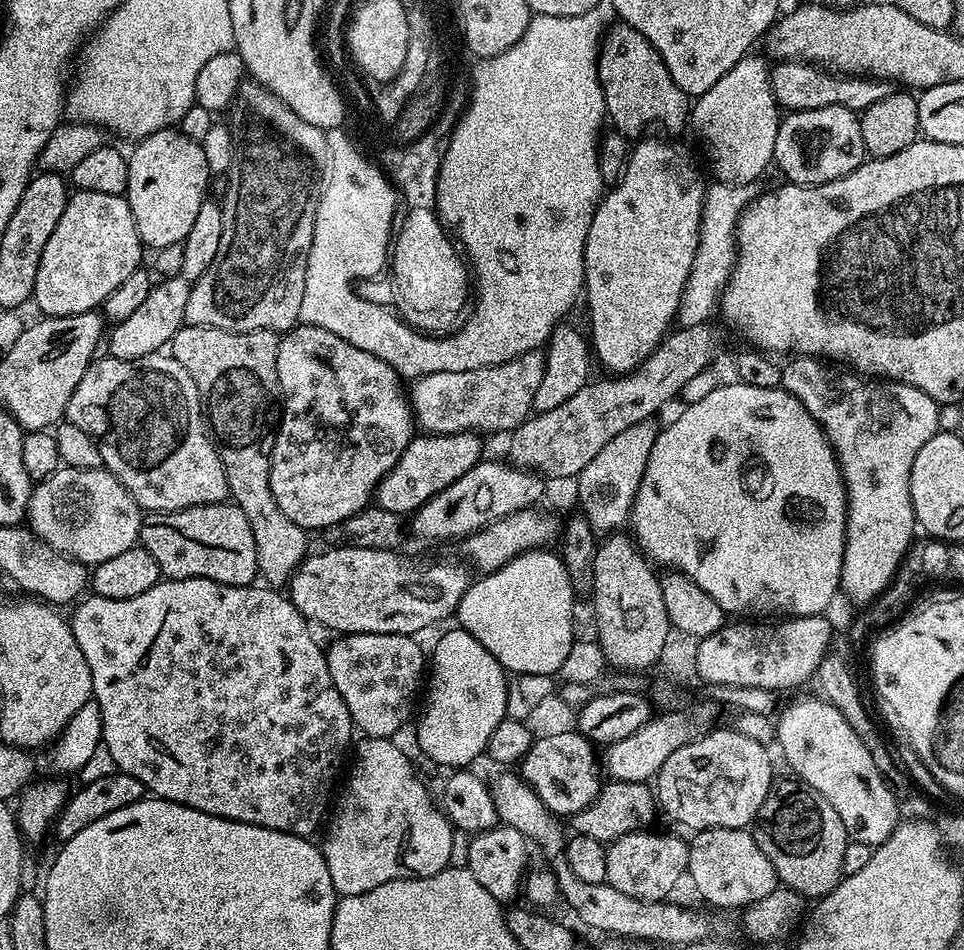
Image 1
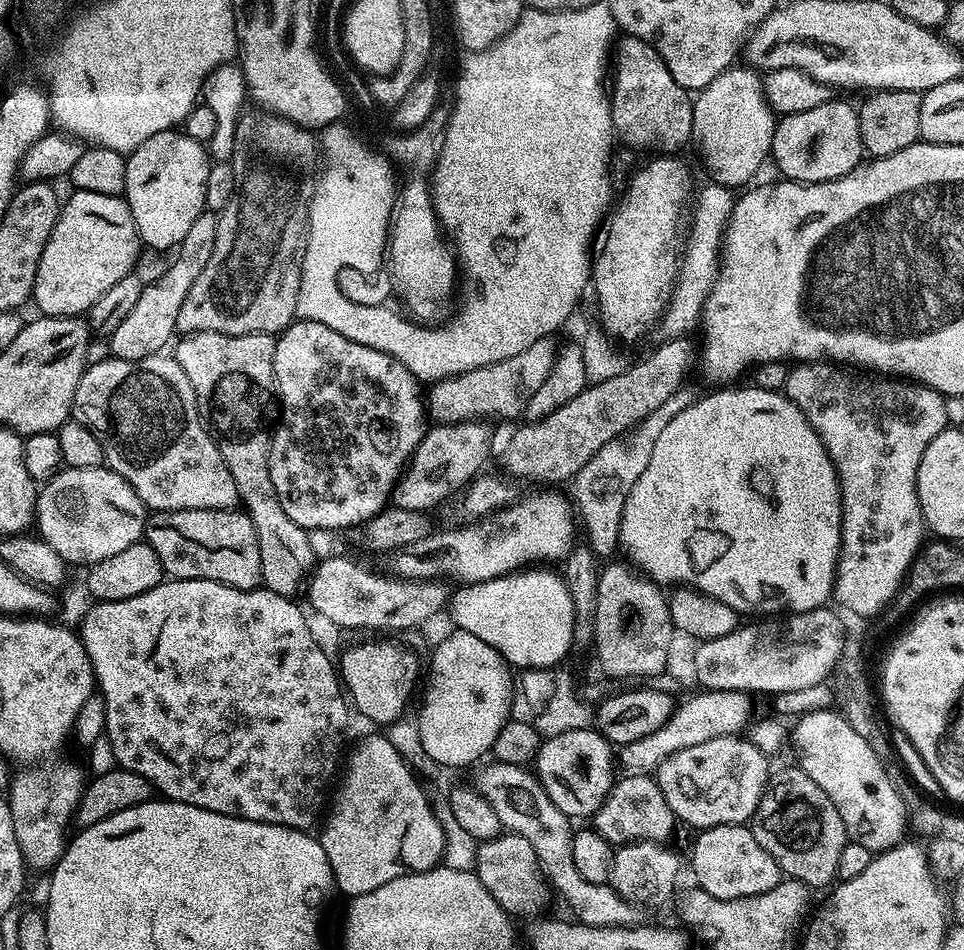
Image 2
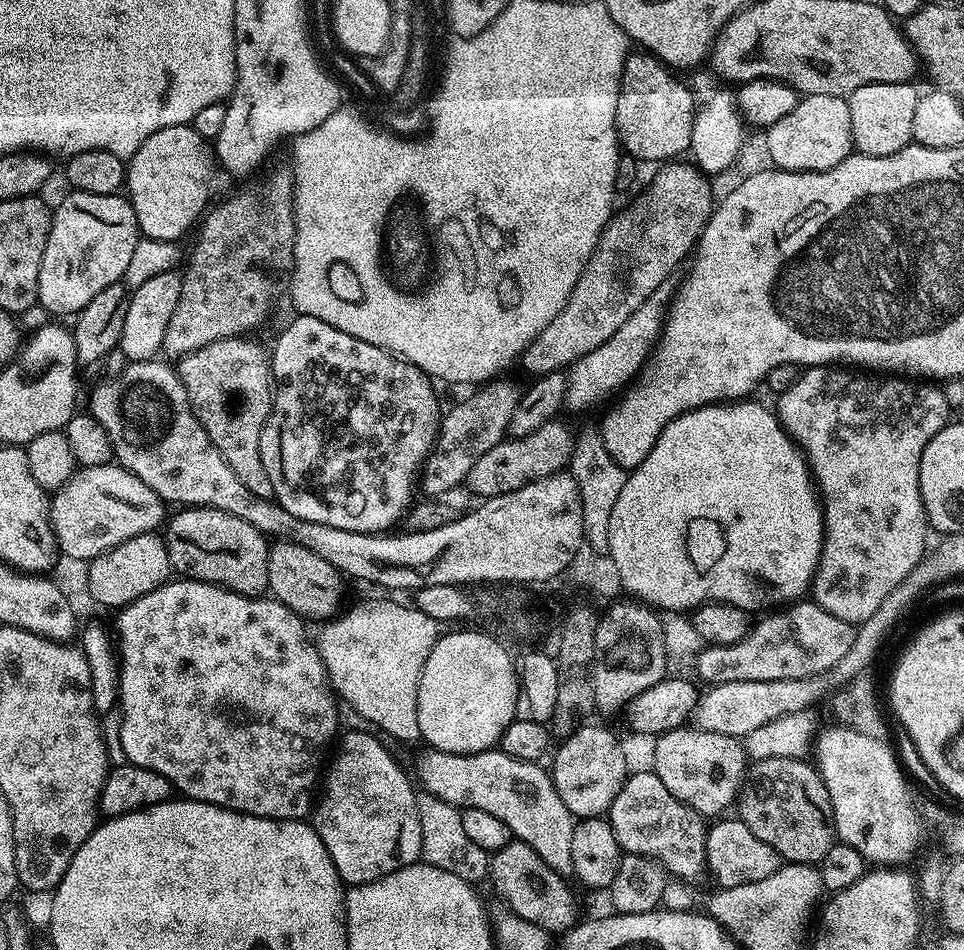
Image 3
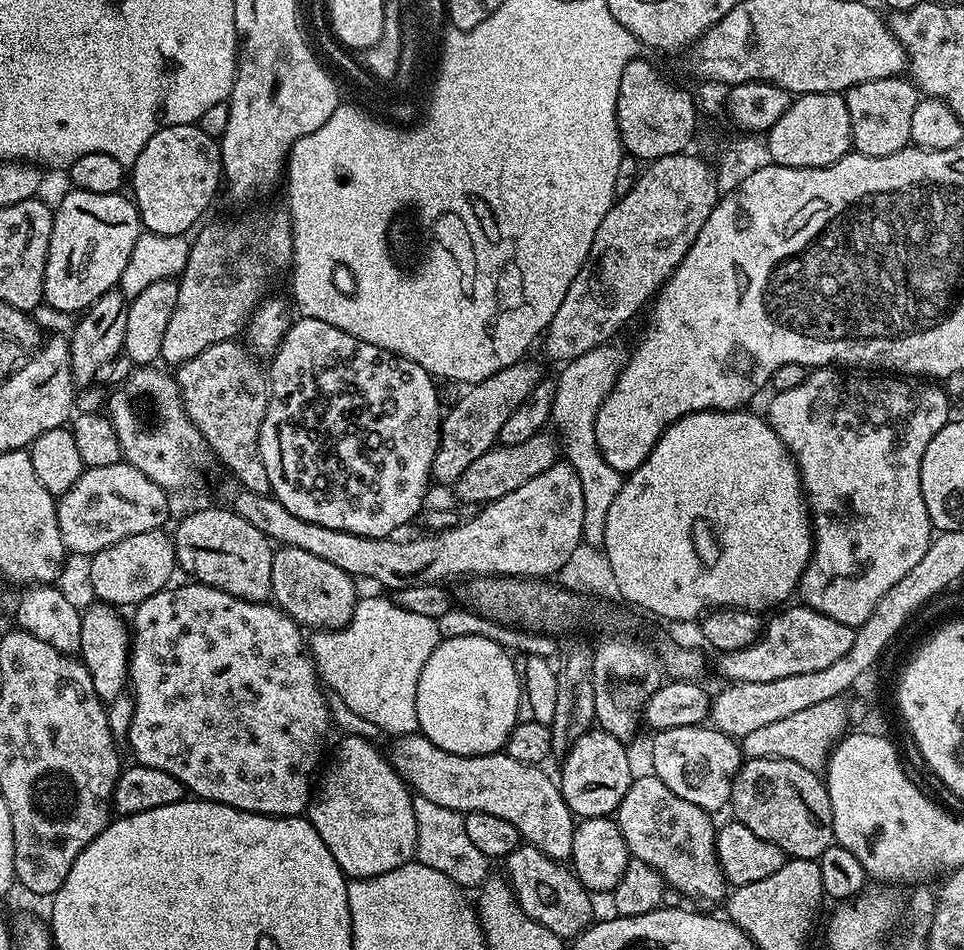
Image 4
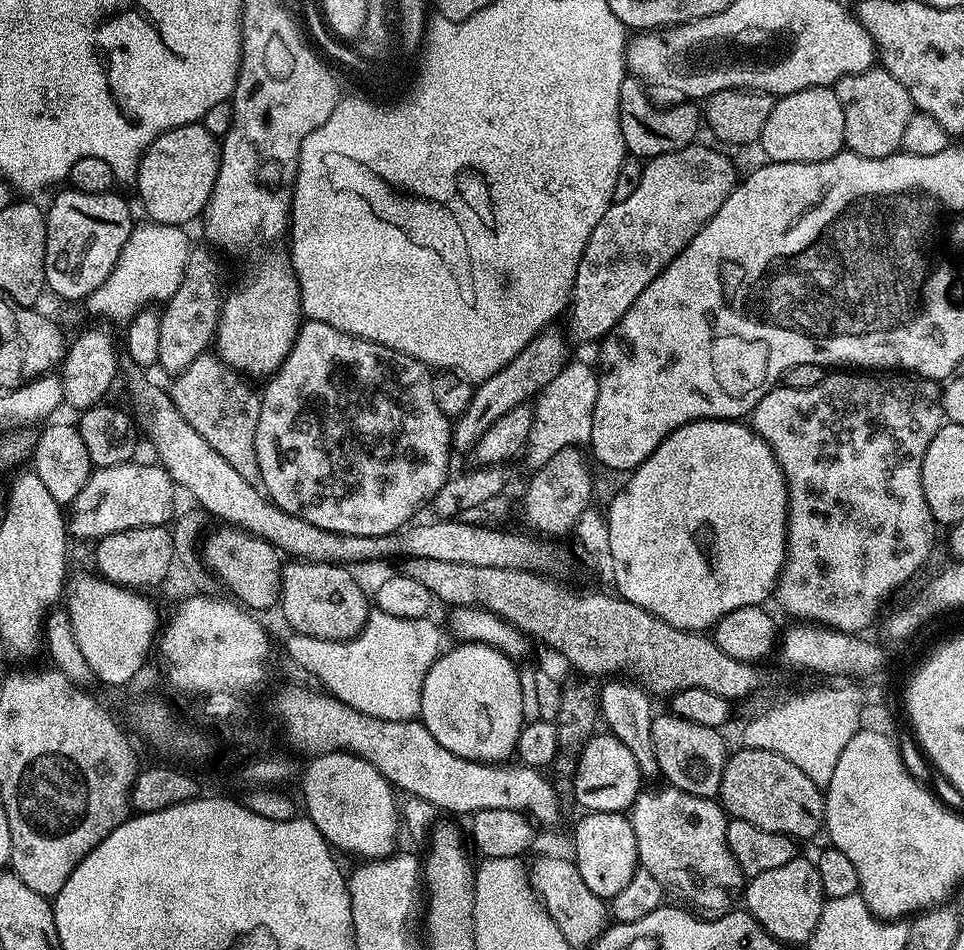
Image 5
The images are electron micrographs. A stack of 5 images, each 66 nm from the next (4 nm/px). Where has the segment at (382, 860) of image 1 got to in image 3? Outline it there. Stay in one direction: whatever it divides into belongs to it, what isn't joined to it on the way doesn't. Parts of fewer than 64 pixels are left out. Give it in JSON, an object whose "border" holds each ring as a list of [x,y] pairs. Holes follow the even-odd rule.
{"border":[[[348,732],[343,736],[344,733],[339,737],[338,747],[326,768],[322,795],[314,808],[314,827],[345,885],[373,884],[378,878],[421,859],[423,834],[416,800],[418,792],[412,789],[407,774],[400,769],[399,762],[388,753],[387,746],[378,737],[368,732]]]}

